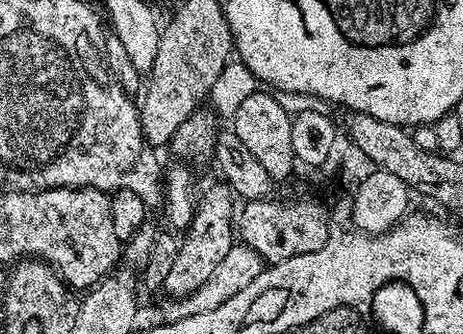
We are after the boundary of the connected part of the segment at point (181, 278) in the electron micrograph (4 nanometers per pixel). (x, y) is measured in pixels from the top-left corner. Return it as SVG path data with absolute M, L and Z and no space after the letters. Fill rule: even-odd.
M227 183L219 184L210 186L201 197L199 194L194 205L192 223L179 238L178 256L174 258L172 269L166 274L162 286L163 292L169 293L167 295L169 298L188 297L198 287L202 287L202 283L210 279L214 267L222 263L222 259L234 244L234 209L232 213L234 194Z

